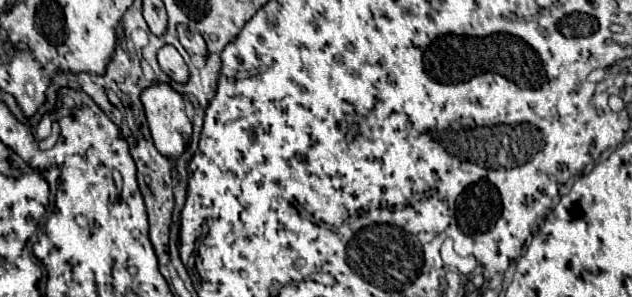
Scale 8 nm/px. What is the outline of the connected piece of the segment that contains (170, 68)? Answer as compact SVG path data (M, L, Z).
M165 44L163 48L159 48L157 60L159 60L161 70L163 70L167 76L171 76L173 80L177 80L177 82L185 82L185 80L187 80L187 76L189 76L187 66L185 66L185 62L183 62L183 58L181 58L181 54L177 52L175 46Z

